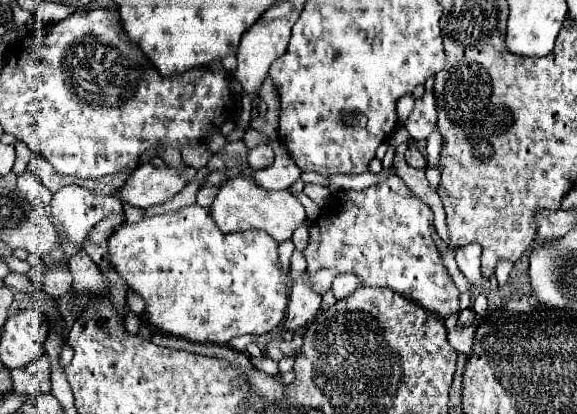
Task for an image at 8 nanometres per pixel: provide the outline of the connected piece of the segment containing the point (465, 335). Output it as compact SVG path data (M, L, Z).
M456 325L456 327L448 329L448 343L450 343L458 353L470 355L474 329L476 329L476 325L470 325L470 327L460 327L460 325Z

